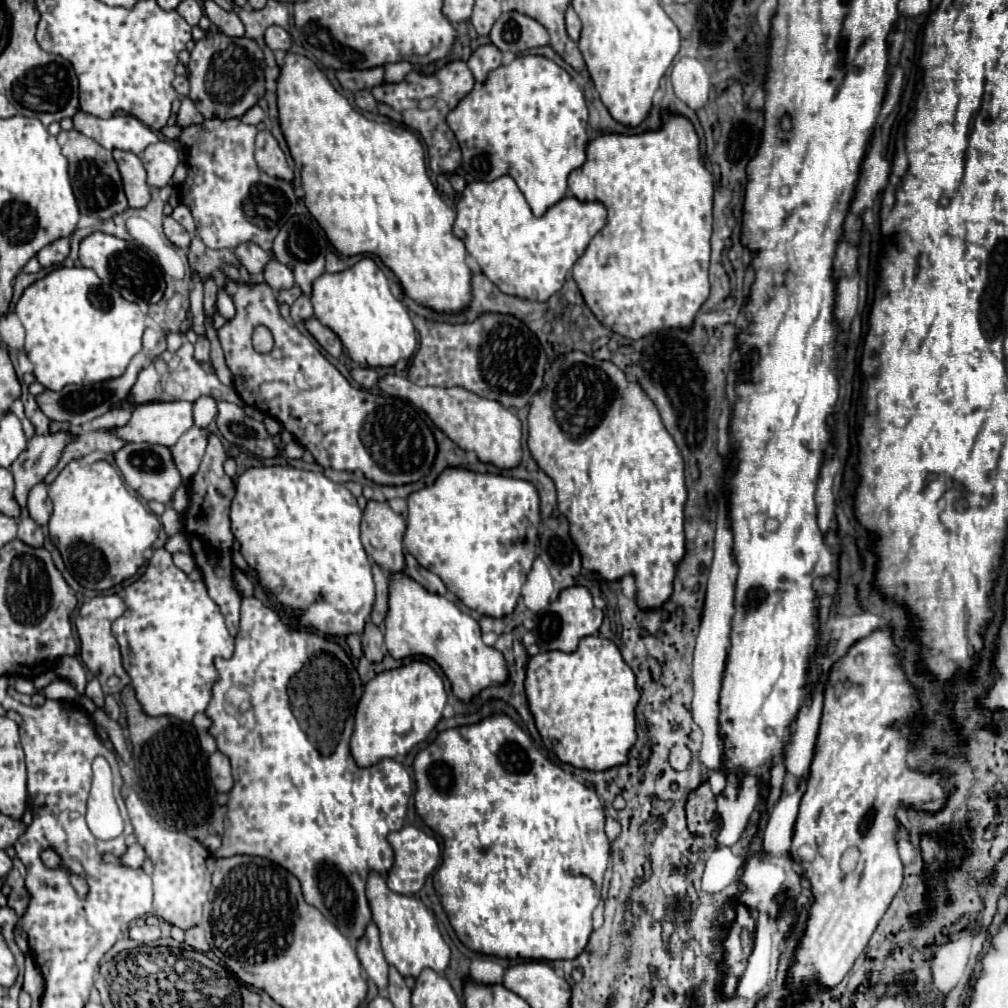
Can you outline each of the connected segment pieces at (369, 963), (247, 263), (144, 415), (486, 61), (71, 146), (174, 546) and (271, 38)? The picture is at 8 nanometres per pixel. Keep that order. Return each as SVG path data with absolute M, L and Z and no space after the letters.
M371 923L365 931L365 935L357 943L357 957L361 961L361 967L365 969L367 977L379 987L385 989L389 983L389 965L385 961L381 941L379 941L379 931L377 925Z
M247 241L247 243L241 243L237 249L235 249L235 257L239 259L239 263L249 271L249 273L261 273L263 267L267 265L267 261L271 259L269 253L265 253L259 245Z
M149 403L133 411L131 421L115 433L125 441L147 441L173 447L193 427L193 403Z
M483 45L483 47L479 47L471 55L471 59L467 61L467 65L469 65L473 77L477 81L485 83L489 71L493 71L493 69L497 69L501 65L501 51L495 45Z
M61 131L57 135L57 141L63 149L63 155L69 161L69 177L71 177L71 185L75 191L75 197L79 201L79 209L83 215L91 215L91 217L99 217L99 219L111 219L117 213L123 213L129 205L123 193L123 185L121 185L121 175L117 169L117 163L111 155L111 151L107 151L105 147L101 147L99 143L95 143L93 139L85 137L79 131Z
M177 533L177 535L169 537L169 539L167 539L167 543L165 543L165 547L167 547L171 553L177 553L177 551L191 553L191 547L189 547L189 543L187 543L187 539L185 539L185 535L183 535L183 533Z
M273 25L273 27L269 27L269 29L265 31L265 43L267 43L267 47L269 47L271 51L277 51L277 49L289 51L289 47L291 47L291 37L289 37L289 33L287 33L283 27Z

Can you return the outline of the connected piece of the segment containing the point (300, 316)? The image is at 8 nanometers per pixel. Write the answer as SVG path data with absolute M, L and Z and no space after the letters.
M301 295L293 305L291 305L291 319L295 323L299 321L307 321L309 317L313 317L313 305L311 305L311 299Z

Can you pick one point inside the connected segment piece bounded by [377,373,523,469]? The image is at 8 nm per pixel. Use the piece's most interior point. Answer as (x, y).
(493, 433)

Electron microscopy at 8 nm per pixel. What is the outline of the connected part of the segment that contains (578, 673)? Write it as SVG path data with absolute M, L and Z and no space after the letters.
M589 635L579 641L575 653L545 651L531 657L527 665L525 693L543 745L563 763L587 771L607 771L615 765L627 763L627 755L637 741L635 709L639 703L639 691L635 687L635 675L631 667L623 661L621 651L613 641L599 635Z

